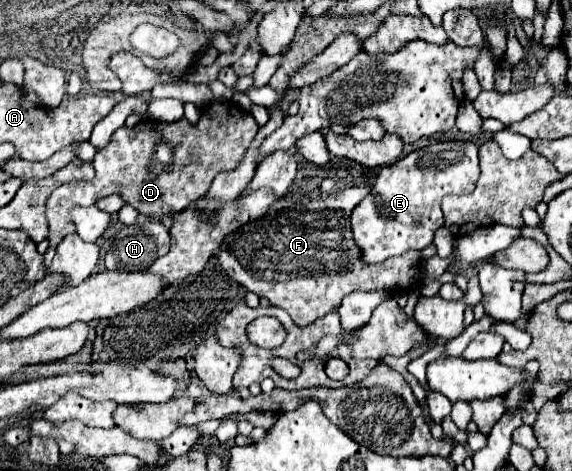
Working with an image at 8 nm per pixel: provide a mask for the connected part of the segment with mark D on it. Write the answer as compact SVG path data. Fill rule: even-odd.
M213 101L211 105L207 105L207 109L203 109L203 117L199 119L199 125L191 125L187 119L179 119L177 123L163 123L163 121L155 121L155 119L147 119L147 121L139 121L133 129L121 127L111 135L111 141L107 147L99 149L95 155L95 179L83 183L83 181L71 181L71 183L63 183L59 189L55 189L49 199L47 199L47 221L49 221L49 247L55 249L59 245L59 241L73 231L75 225L71 225L71 217L69 217L69 209L73 203L79 205L95 205L97 201L101 201L103 197L111 195L111 193L119 193L123 195L123 199L133 205L141 215L147 217L163 217L167 213L179 213L183 211L187 205L191 205L193 201L197 201L199 197L203 197L203 193L207 193L207 185L211 185L211 181L215 179L217 173L223 171L233 171L241 161L245 151L249 149L251 141L255 139L259 131L257 121L253 119L251 113L243 113L239 107L231 105L231 103L221 103L221 101ZM167 145L173 153L171 163L163 163L157 157L159 147Z

